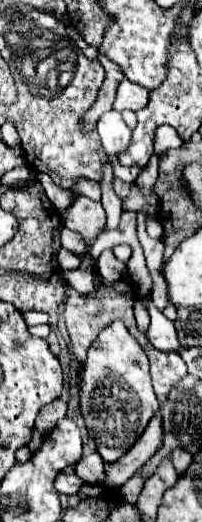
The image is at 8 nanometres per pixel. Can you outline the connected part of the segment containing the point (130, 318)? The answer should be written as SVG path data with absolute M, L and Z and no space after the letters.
M122 280L118 284L112 284L112 286L110 284L100 284L100 288L92 296L88 296L88 298L82 298L72 288L68 290L66 308L64 308L64 320L66 320L68 336L72 340L72 350L74 350L76 358L80 362L86 360L86 350L94 342L96 334L100 334L104 328L108 328L114 320L122 320L128 330L138 330L136 322L134 322L134 314L132 314L132 298L134 296L136 296L134 288L126 280Z

